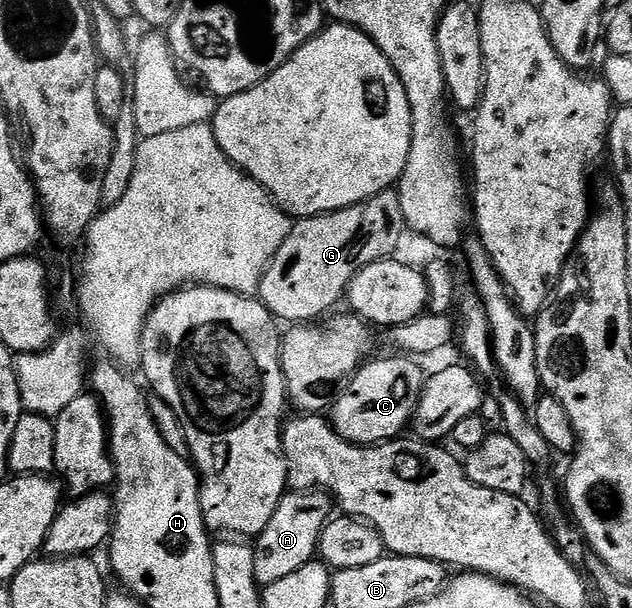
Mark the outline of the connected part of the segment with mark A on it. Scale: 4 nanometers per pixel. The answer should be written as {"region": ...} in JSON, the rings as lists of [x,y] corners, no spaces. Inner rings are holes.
{"region":[[[289,491],[281,498],[271,523],[255,539],[255,579],[258,586],[264,587],[287,579],[299,567],[318,556],[317,544],[323,535],[323,527],[331,520],[335,505],[328,493],[324,491]]]}

